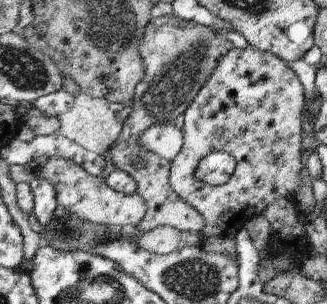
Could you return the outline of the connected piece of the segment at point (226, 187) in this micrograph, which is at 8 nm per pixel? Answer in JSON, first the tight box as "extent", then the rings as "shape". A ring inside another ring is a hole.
{"extent":[170,46,307,242],"shape":[[[253,46],[233,48],[219,59],[217,69],[183,114],[184,144],[179,155],[170,162],[170,184],[185,203],[192,205],[204,217],[206,224],[196,235],[196,242],[216,235],[235,236],[249,219],[263,213],[275,199],[293,197],[297,187],[303,183],[303,176],[307,174],[301,145],[306,112],[305,91],[297,74],[285,63],[272,53],[259,51]],[[219,151],[236,158],[236,169],[227,183],[209,186],[195,177],[195,169],[206,155]]]}

